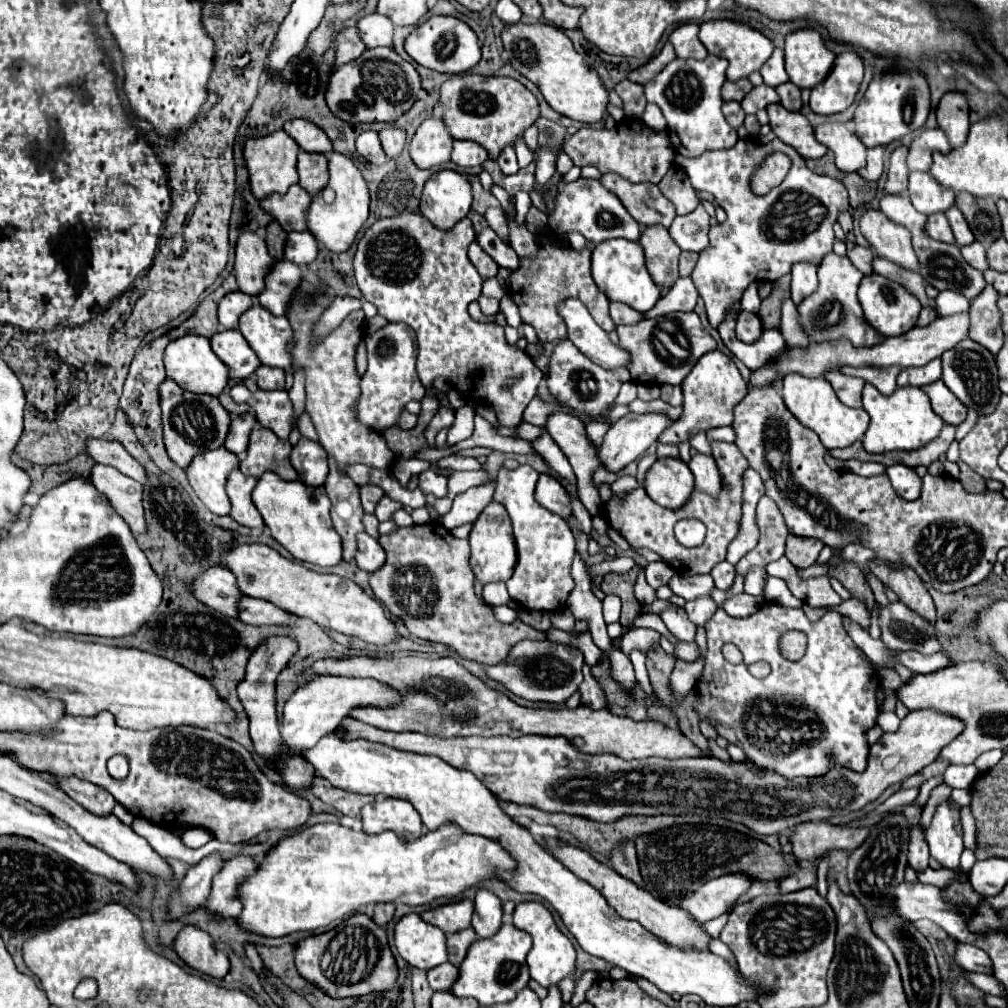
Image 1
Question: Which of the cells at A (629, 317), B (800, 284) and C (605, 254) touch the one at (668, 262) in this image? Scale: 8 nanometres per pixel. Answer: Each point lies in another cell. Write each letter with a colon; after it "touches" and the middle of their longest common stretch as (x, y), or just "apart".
A: apart
B: apart
C: touches (647, 268)

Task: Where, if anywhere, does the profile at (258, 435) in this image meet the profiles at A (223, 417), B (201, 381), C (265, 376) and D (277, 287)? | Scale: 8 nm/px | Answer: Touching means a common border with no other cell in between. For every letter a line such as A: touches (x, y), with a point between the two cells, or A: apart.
A: apart
B: apart
C: apart
D: apart

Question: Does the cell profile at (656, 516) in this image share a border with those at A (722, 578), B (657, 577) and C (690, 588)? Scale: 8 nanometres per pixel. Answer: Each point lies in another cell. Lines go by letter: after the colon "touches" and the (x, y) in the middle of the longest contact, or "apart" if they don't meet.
A: touches (716, 564)
B: touches (669, 565)
C: touches (691, 574)

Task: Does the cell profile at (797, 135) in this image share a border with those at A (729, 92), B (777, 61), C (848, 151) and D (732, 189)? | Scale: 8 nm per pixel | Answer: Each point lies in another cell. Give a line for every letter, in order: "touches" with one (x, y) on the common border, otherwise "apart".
A: apart
B: apart
C: touches (818, 140)
D: touches (788, 144)

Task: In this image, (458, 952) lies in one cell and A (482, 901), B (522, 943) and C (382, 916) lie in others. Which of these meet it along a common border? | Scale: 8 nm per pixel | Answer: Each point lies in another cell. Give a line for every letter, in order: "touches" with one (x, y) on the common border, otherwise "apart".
A: touches (474, 930)
B: touches (467, 951)
C: apart

